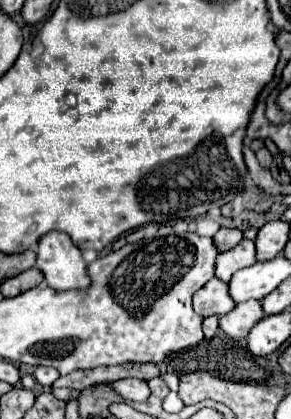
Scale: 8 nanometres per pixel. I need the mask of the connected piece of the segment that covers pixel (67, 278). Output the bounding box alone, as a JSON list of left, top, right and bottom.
[36,231,90,291]

